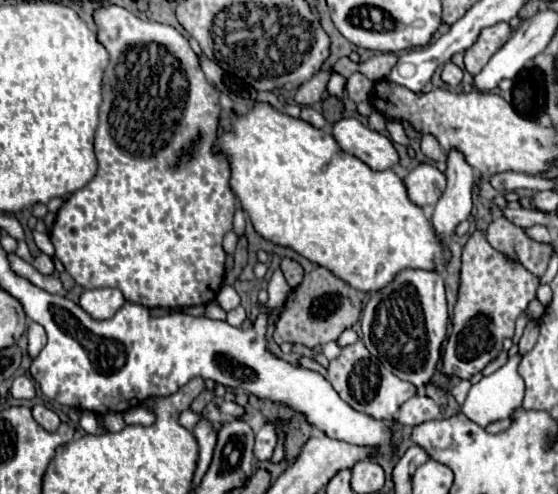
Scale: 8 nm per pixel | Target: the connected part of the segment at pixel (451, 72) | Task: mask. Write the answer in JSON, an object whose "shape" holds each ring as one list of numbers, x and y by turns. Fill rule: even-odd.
{"shape":[[446,63,444,69,442,69,442,81,448,85,448,87,458,87,460,81,462,81,462,71,454,65,454,63]]}

